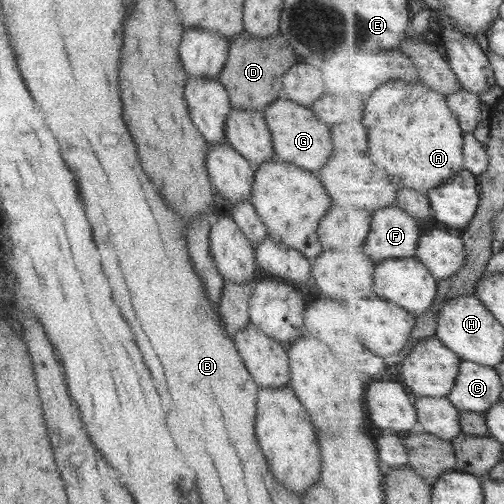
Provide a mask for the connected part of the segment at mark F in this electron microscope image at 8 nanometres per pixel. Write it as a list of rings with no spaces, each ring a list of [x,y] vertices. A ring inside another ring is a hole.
[[[396,204],[372,214],[371,232],[363,250],[376,263],[389,258],[416,257],[421,236],[417,217]]]

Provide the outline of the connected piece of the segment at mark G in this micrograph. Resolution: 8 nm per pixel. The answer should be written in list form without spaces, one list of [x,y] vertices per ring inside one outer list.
[[[282,97],[268,104],[262,111],[262,116],[271,133],[275,158],[279,161],[285,161],[315,174],[335,151],[329,132],[330,125],[319,120],[309,107],[303,108],[296,102]]]

